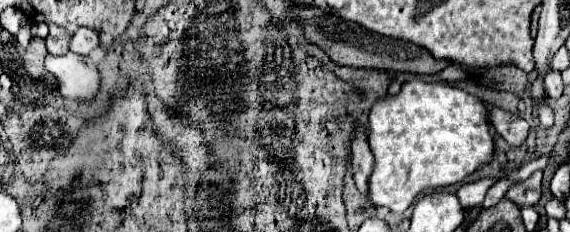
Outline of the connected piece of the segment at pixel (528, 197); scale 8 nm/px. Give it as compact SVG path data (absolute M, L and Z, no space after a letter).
M542 170L532 172L524 182L514 184L506 192L506 198L518 206L534 206L540 200L540 180L542 180Z

